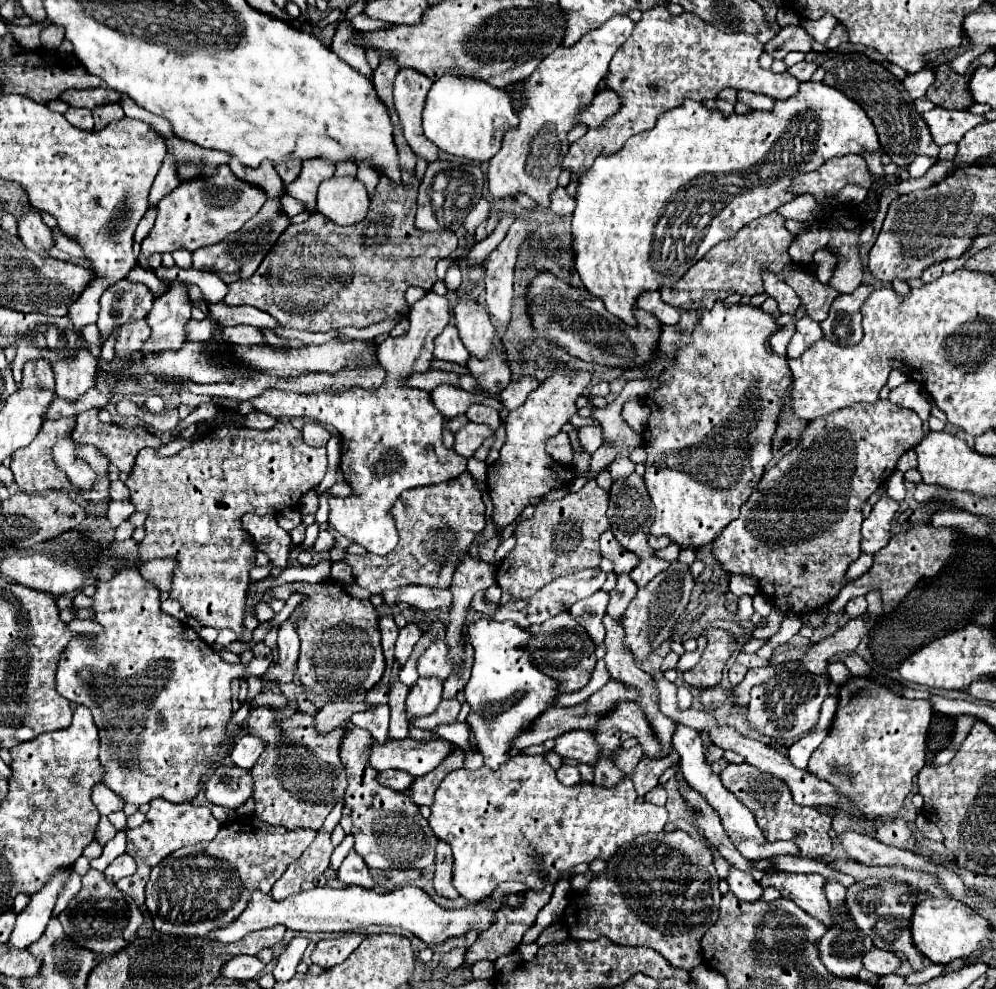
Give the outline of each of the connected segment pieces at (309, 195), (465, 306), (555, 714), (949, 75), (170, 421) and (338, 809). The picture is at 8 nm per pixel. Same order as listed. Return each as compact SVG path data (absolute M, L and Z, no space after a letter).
M308 159L302 163L302 173L286 187L286 193L306 205L308 213L316 213L318 185L334 175L334 165L324 159Z
M458 299L458 305L454 307L454 319L466 349L476 359L486 359L494 349L494 335L496 335L486 309L474 301Z
M610 679L600 691L596 691L594 695L590 695L586 701L574 705L574 707L552 707L548 709L546 713L542 713L534 727L526 733L522 733L516 741L514 741L514 747L518 751L524 751L526 747L532 747L532 745L542 745L546 739L556 739L556 735L562 735L566 731L576 731L576 729L582 729L582 731L594 731L596 725L598 725L598 719L602 719L602 715L606 715L606 711L610 711L610 707L614 707L614 703L622 703L622 699L626 701L638 701L640 699L640 693L634 689L634 687L628 687L626 683L620 683L616 679Z
M942 51L940 55L934 55L934 59L926 59L924 67L934 69L936 75L936 83L932 83L932 87L926 91L928 99L936 105L936 107L946 107L946 109L966 109L970 105L974 105L974 101L970 99L968 93L968 83L972 79L972 75L958 75L954 71L950 71L948 61L956 57L956 51Z
M170 409L170 411L164 411L160 415L154 415L154 413L140 413L140 419L152 427L156 433L170 433L176 429L178 425L178 411L176 409Z
M338 799L338 803L334 805L334 809L330 811L330 815L326 817L322 829L318 831L314 843L302 853L300 859L294 861L294 865L290 865L286 869L286 873L274 883L272 887L272 895L274 899L284 899L286 895L294 895L300 891L300 885L304 881L312 881L316 877L320 877L330 863L330 855L334 851L332 843L330 843L330 833L334 831L334 827L340 823L342 817L342 809L344 809L344 799Z

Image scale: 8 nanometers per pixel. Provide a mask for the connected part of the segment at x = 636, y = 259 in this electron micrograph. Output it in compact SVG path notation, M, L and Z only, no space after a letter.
M806 81L800 83L798 93L792 99L786 101L776 101L774 109L768 113L762 111L748 111L746 115L738 115L732 113L728 117L724 117L720 111L712 111L708 107L704 107L702 103L694 103L694 101L686 101L682 107L672 109L664 115L658 117L658 123L654 129L638 133L634 137L630 137L626 141L626 145L610 155L610 157L598 157L594 167L580 179L578 185L578 197L576 197L576 209L572 215L572 247L574 247L574 269L580 275L584 287L600 297L606 305L606 309L620 317L626 325L636 325L634 319L634 307L636 307L636 299L646 293L646 291L660 291L662 287L674 287L674 283L678 279L682 279L682 275L696 263L700 261L716 243L732 239L746 223L758 219L758 217L766 217L772 211L776 211L778 207L782 207L782 203L788 203L794 199L794 195L790 195L790 187L794 181L794 175L798 173L806 173L806 171L816 171L822 163L826 163L832 157L844 157L850 153L856 155L866 155L866 153L876 153L880 149L878 143L878 135L876 129L872 125L872 121L868 119L866 111L862 107L858 107L858 103L854 103L852 99L848 99L846 95L842 95L840 91L824 85L824 83L816 83L816 81Z

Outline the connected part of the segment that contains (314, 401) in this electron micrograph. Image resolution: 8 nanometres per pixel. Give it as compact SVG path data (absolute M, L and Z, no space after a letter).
M268 389L260 397L252 399L254 407L258 411L264 411L276 419L280 417L304 417L320 423L320 415L324 405L330 403L330 391L328 393L286 393L278 389Z

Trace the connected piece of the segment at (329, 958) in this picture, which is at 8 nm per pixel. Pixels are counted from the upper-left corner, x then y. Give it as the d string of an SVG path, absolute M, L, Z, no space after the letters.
M346 933L338 939L322 939L318 941L312 953L312 961L324 969L330 969L342 963L362 943L362 939L364 935L356 935L356 933Z

